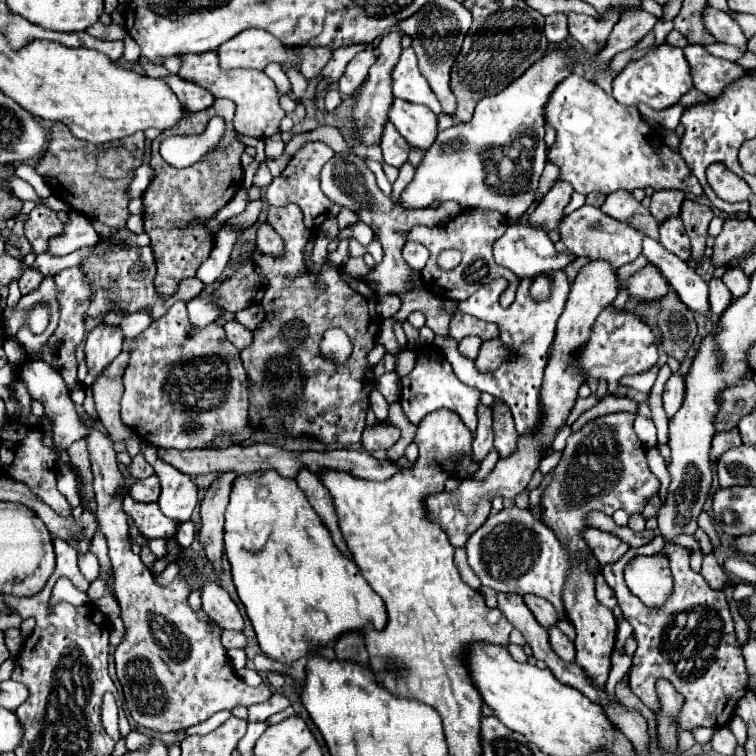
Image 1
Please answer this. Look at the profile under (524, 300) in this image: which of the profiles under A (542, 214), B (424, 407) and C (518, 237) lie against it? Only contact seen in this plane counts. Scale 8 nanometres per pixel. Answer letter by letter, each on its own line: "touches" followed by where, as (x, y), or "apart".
A: apart
B: touches (454, 371)
C: touches (552, 270)

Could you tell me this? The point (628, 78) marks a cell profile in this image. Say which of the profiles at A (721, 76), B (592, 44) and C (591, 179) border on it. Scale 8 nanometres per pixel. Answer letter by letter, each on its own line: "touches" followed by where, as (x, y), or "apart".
A: touches (690, 67)
B: apart
C: touches (621, 102)

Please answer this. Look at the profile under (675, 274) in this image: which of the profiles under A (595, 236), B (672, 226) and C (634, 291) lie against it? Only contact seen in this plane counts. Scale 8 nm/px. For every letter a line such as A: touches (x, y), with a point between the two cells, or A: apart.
A: touches (642, 244)
B: touches (671, 252)
C: touches (659, 274)

